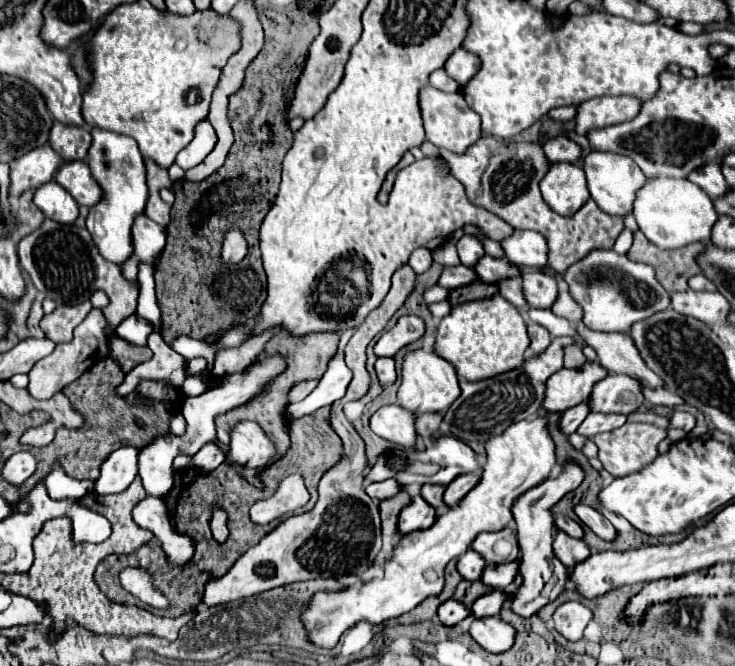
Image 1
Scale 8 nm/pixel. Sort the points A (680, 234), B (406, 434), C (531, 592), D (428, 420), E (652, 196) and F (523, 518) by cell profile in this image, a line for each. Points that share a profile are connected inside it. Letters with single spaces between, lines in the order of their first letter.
A E
B
C F
D

